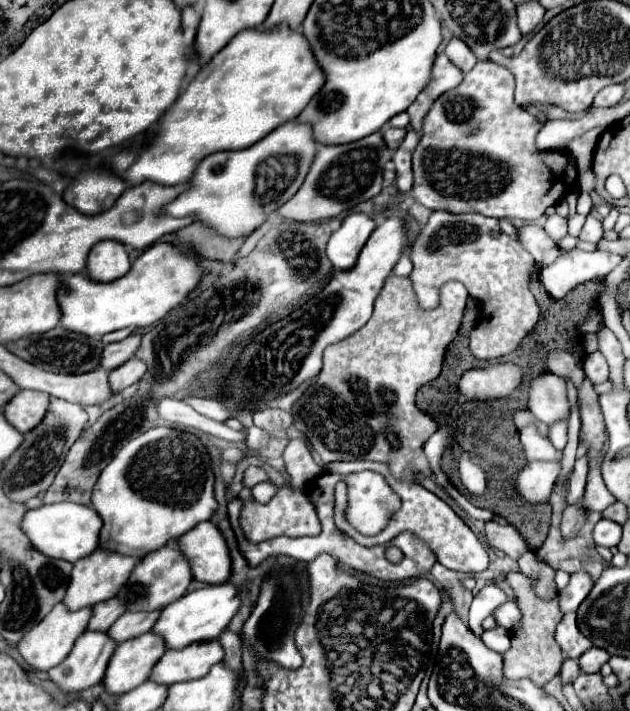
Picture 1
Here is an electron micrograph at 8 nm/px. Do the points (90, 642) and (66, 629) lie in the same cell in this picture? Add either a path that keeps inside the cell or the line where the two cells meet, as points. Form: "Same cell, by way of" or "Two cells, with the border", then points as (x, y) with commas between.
Two cells, with the border (45, 674), (49, 669), (56, 667), (69, 656), (77, 639), (80, 638), (83, 631), (88, 630)

